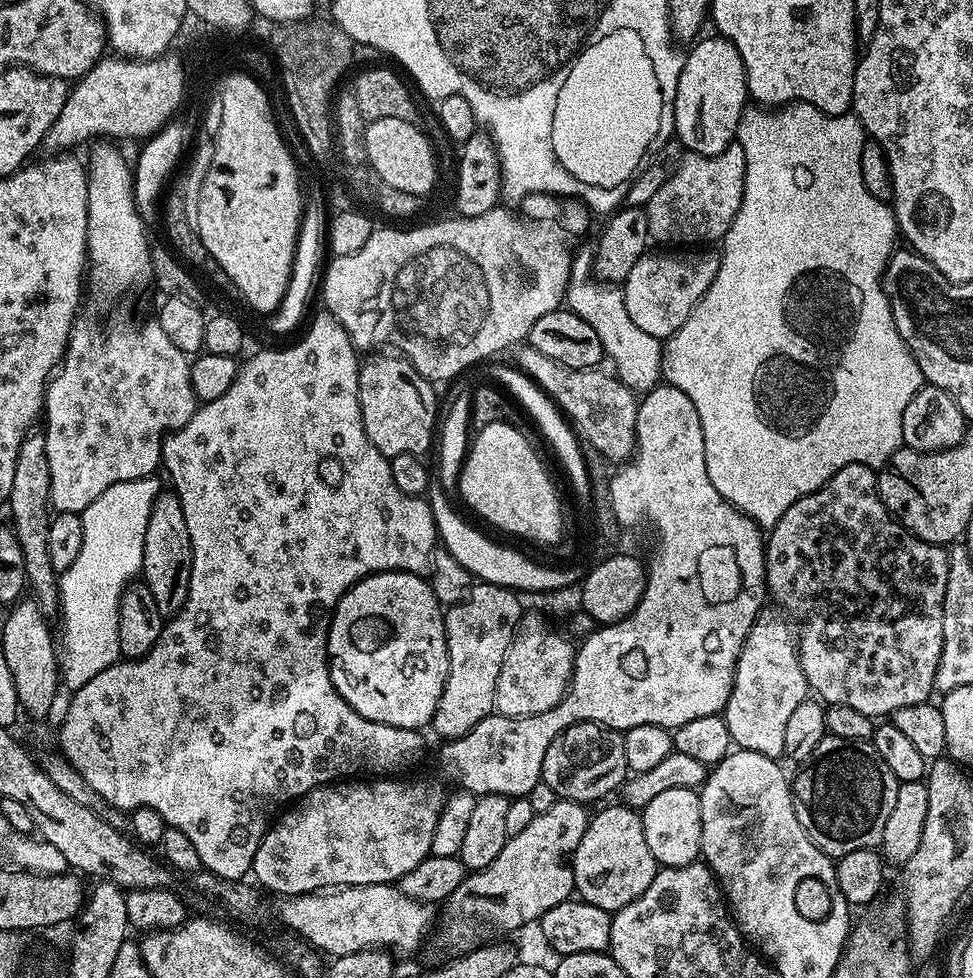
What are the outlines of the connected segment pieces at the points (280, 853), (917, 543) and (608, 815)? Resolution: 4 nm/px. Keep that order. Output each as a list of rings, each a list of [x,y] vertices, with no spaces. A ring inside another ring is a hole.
[[[360,778],[355,782],[333,782],[310,790],[300,797],[287,810],[281,811],[275,817],[274,823],[268,831],[265,832],[262,842],[258,846],[258,854],[254,854],[254,862],[252,863],[251,875],[256,876],[255,883],[261,889],[269,888],[270,891],[276,892],[277,897],[281,897],[297,896],[350,884],[396,884],[403,876],[410,874],[410,870],[414,870],[414,866],[418,866],[418,862],[425,860],[431,853],[436,823],[440,820],[440,809],[444,807],[446,800],[443,795],[440,797],[424,780],[400,779],[404,778]]]
[[[865,464],[842,466],[842,470],[838,470],[838,474],[831,476],[821,488],[798,498],[798,502],[794,502],[794,506],[790,506],[790,510],[786,510],[786,514],[782,514],[782,518],[778,518],[778,522],[767,533],[764,549],[764,582],[771,603],[773,600],[777,604],[773,605],[787,613],[793,621],[800,620],[800,628],[798,624],[800,665],[806,674],[809,689],[825,705],[851,706],[854,710],[862,710],[862,714],[867,716],[884,718],[902,706],[929,703],[931,696],[928,695],[933,695],[938,660],[942,658],[942,610],[946,598],[948,552],[939,544],[919,540],[888,513],[888,507],[882,502],[880,492],[876,488],[877,479],[877,473],[867,468]]]
[[[612,804],[589,819],[578,850],[572,855],[572,873],[579,899],[610,913],[634,902],[634,898],[654,882],[658,871],[654,854],[650,854],[650,846],[646,846],[641,813],[620,804]]]

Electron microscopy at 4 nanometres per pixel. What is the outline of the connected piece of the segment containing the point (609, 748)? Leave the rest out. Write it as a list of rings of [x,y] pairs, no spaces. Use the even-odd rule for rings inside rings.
[[[578,722],[574,726],[566,726],[550,746],[546,746],[546,758],[542,758],[542,783],[554,790],[556,797],[562,800],[573,800],[579,804],[591,805],[591,800],[600,800],[612,791],[619,789],[629,779],[626,762],[626,742],[624,732],[619,728],[607,728],[594,722]]]

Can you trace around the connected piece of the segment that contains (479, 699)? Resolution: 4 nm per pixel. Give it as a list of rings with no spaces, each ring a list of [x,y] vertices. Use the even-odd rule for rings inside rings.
[[[473,583],[468,599],[453,604],[444,612],[444,633],[448,647],[448,677],[442,690],[442,698],[438,698],[438,706],[434,710],[431,731],[441,736],[441,741],[457,740],[466,735],[478,722],[496,712],[496,691],[498,690],[498,674],[502,670],[502,662],[506,658],[506,650],[510,650],[516,627],[520,625],[522,609],[521,597],[509,588],[500,585]]]

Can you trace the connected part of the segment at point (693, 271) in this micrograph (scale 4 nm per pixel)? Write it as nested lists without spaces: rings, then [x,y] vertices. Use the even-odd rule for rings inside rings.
[[[648,250],[638,258],[630,269],[629,276],[623,280],[626,314],[645,334],[665,341],[675,334],[690,318],[690,310],[698,306],[702,294],[710,290],[710,282],[718,274],[720,257],[712,250]]]

